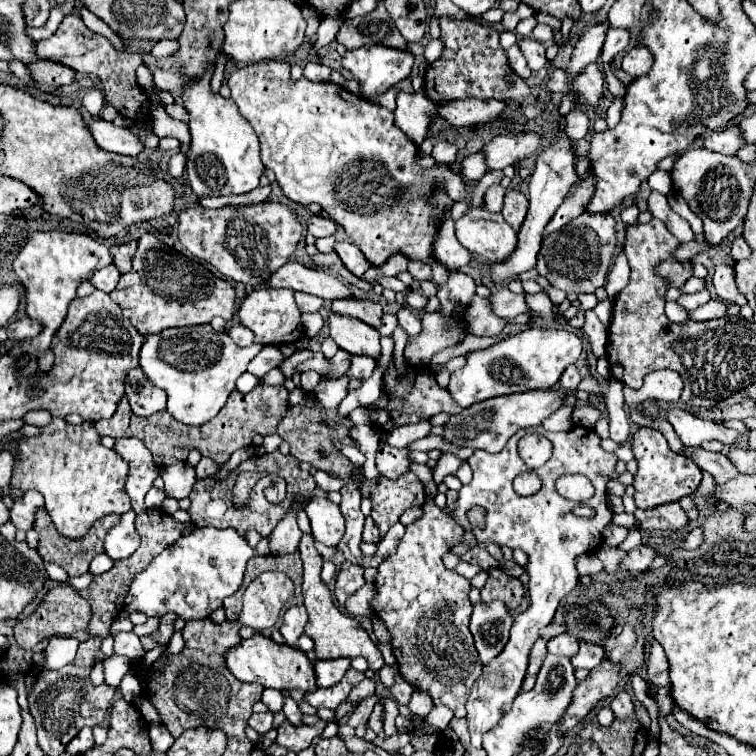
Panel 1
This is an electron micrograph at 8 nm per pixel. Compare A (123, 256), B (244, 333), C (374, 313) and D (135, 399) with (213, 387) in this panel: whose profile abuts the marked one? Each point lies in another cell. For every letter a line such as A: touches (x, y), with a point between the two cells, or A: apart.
A: apart
B: touches (236, 343)
C: apart
D: touches (154, 385)

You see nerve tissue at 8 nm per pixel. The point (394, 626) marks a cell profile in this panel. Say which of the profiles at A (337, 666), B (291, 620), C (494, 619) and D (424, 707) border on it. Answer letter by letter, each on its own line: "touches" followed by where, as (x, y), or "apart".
A: apart
B: apart
C: touches (473, 637)
D: touches (427, 694)

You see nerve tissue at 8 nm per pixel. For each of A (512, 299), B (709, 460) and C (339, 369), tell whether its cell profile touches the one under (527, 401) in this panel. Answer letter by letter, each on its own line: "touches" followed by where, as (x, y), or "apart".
A: apart
B: apart
C: apart

